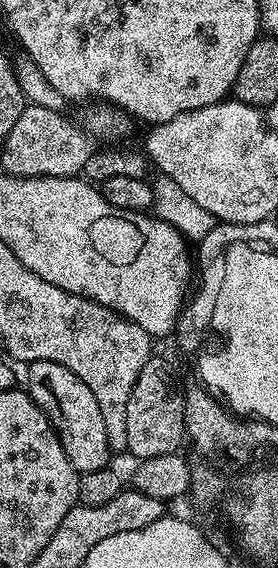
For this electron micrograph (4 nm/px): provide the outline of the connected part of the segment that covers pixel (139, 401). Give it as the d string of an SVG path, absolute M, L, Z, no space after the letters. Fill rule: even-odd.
M149 357L146 367L142 367L142 371L138 375L138 379L134 383L134 391L130 391L130 403L126 403L126 443L128 444L127 452L133 453L136 459L145 461L146 459L154 459L154 455L170 455L171 453L180 453L182 447L180 444L185 444L186 434L184 432L184 399L181 390L176 390L176 385L172 382L172 377L168 374L165 358L163 357Z

